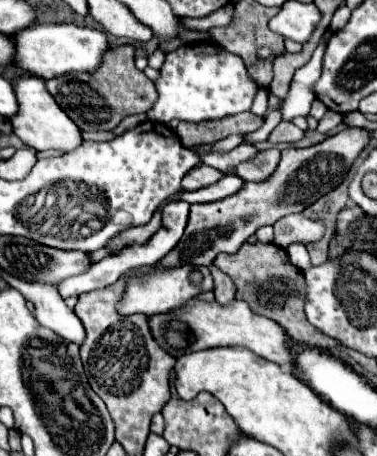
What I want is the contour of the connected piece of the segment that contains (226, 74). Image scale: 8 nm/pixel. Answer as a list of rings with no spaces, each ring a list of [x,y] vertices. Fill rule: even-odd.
[[[208,39],[188,43],[176,51],[170,51],[160,69],[156,89],[158,101],[146,113],[148,119],[160,123],[170,123],[172,119],[200,123],[208,119],[222,119],[226,115],[250,111],[260,85],[248,75],[242,57],[228,53],[226,49],[220,49],[216,41]]]

